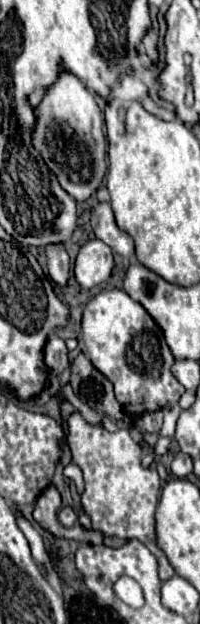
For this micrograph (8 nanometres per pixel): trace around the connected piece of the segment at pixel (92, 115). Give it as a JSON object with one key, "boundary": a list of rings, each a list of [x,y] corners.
{"boundary":[[[61,71],[57,83],[45,91],[37,105],[37,127],[33,127],[33,147],[37,147],[41,159],[53,171],[61,187],[75,199],[89,199],[101,185],[107,173],[107,141],[103,133],[103,113],[95,103],[93,93],[85,89],[77,75]]]}

